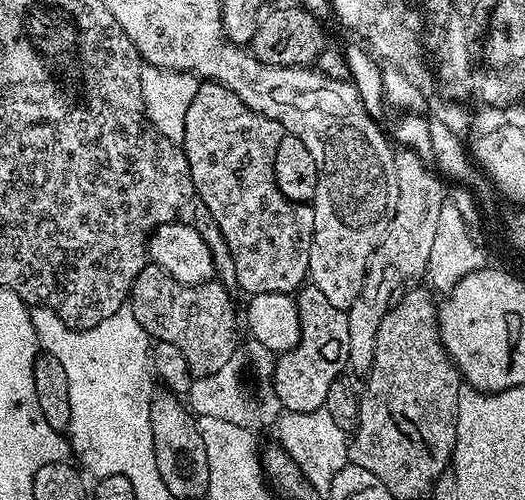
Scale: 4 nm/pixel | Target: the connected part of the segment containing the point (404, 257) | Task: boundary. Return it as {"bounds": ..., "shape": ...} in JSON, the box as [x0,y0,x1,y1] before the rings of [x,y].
{"bounds":[347,147,447,375],"shape":[[[401,147],[394,152],[393,158],[395,179],[399,182],[399,203],[395,203],[395,215],[371,255],[363,279],[363,291],[359,291],[359,299],[355,299],[355,303],[351,303],[347,311],[347,331],[351,342],[348,368],[361,373],[360,375],[368,374],[375,359],[375,339],[379,335],[379,323],[383,323],[387,311],[393,308],[402,290],[416,282],[413,281],[416,277],[426,276],[439,224],[439,211],[443,211],[447,204],[446,182],[432,168],[429,170],[429,165],[415,151]]]}

